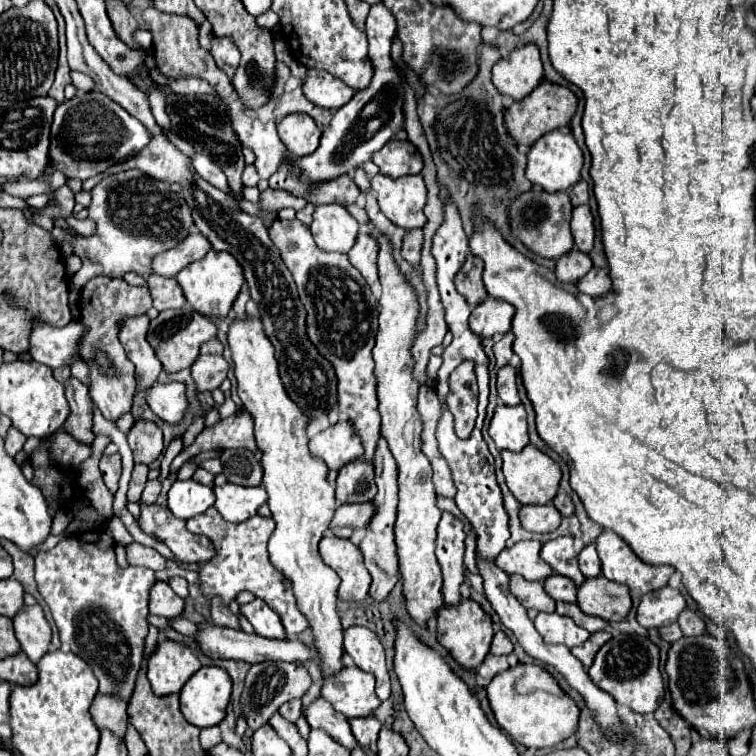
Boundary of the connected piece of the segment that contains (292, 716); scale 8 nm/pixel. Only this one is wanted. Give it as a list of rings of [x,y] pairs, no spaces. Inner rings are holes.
[[[289,700],[279,708],[279,714],[287,720],[287,722],[295,722],[301,716],[301,700]]]

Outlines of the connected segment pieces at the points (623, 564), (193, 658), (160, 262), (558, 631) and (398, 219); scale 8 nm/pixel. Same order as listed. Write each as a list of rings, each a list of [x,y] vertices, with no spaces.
[[[603,532],[597,542],[597,552],[601,558],[601,572],[607,580],[639,590],[641,596],[665,588],[671,574],[671,566],[651,566],[641,562],[629,544],[615,532]]]
[[[163,638],[149,656],[147,678],[159,696],[179,692],[183,684],[201,668],[197,654],[181,642]]]
[[[191,232],[179,246],[175,246],[163,254],[157,254],[151,262],[151,272],[165,276],[165,278],[173,278],[187,264],[201,260],[209,250],[211,250],[209,240],[203,238],[203,234],[199,234],[199,232]]]
[[[539,612],[535,618],[535,628],[547,644],[565,644],[567,648],[575,648],[589,638],[587,630],[579,628],[571,618],[559,616],[555,612]]]
[[[377,174],[371,178],[371,186],[377,196],[381,212],[393,224],[411,230],[411,228],[421,228],[427,222],[423,214],[427,188],[421,174],[401,176],[397,180]]]

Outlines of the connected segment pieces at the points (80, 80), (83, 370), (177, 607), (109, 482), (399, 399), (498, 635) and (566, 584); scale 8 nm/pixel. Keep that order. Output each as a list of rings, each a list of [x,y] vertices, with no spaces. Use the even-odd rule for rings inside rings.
[[[71,72],[71,80],[73,80],[73,84],[75,84],[79,90],[83,90],[83,92],[89,92],[89,90],[95,88],[95,86],[93,86],[93,80],[87,78],[87,76],[83,76],[83,74],[79,74],[79,72]]]
[[[75,355],[72,358],[71,375],[75,376],[78,380],[89,386],[89,366],[81,361],[79,356]]]
[[[155,580],[155,584],[151,586],[151,594],[149,594],[149,612],[155,616],[179,616],[183,610],[183,598],[179,598],[169,586],[167,582]]]
[[[117,452],[113,456],[103,456],[99,468],[103,472],[105,486],[109,488],[111,494],[115,494],[117,492],[117,482],[119,482],[119,476],[121,476],[121,454]]]
[[[373,230],[373,236],[379,242],[379,280],[383,286],[381,294],[381,314],[379,314],[379,332],[377,344],[373,348],[375,358],[375,388],[379,400],[381,414],[381,436],[387,440],[389,450],[399,466],[399,506],[397,506],[397,524],[395,524],[395,542],[399,556],[399,572],[403,580],[403,596],[407,614],[421,628],[437,616],[443,608],[441,596],[441,570],[435,558],[435,526],[439,524],[441,510],[435,506],[435,488],[431,482],[431,464],[421,452],[421,420],[417,414],[417,390],[419,384],[413,380],[411,370],[411,354],[409,348],[413,344],[415,334],[415,318],[417,318],[417,300],[415,292],[403,276],[397,272],[397,264],[391,256],[391,246],[385,238]]]
[[[501,630],[495,632],[493,642],[491,642],[491,654],[511,654],[511,650],[513,650],[513,644],[507,638],[507,634]]]
[[[551,574],[545,580],[545,590],[553,600],[563,600],[563,602],[575,602],[577,596],[575,582],[571,582],[567,576],[561,574]]]

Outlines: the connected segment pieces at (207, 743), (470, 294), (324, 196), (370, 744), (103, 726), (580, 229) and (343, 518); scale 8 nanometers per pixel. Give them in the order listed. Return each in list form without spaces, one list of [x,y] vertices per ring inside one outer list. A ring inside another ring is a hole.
[[[213,726],[213,728],[203,728],[201,734],[199,734],[199,742],[203,746],[203,750],[211,750],[215,744],[221,742],[221,732],[219,732],[219,726]]]
[[[469,254],[459,274],[455,276],[457,292],[469,302],[469,306],[477,306],[487,298],[487,290],[483,284],[483,262],[481,258]]]
[[[343,176],[343,178],[331,180],[331,182],[323,184],[323,186],[319,186],[311,194],[311,202],[313,204],[319,204],[319,202],[339,202],[343,206],[349,206],[349,204],[357,202],[357,196],[359,196],[357,184],[349,176]]]
[[[365,716],[365,718],[351,718],[349,724],[351,724],[353,736],[357,738],[357,742],[367,750],[375,750],[381,722],[375,716]]]
[[[97,694],[91,704],[91,716],[99,730],[111,730],[125,740],[127,734],[127,704],[111,694]]]
[[[587,204],[573,208],[571,234],[575,240],[575,248],[579,252],[591,252],[595,240],[595,228],[593,228],[593,214]]]
[[[371,502],[365,504],[343,504],[335,510],[335,516],[329,524],[329,528],[363,528],[367,526],[369,518],[373,516],[373,506]]]

